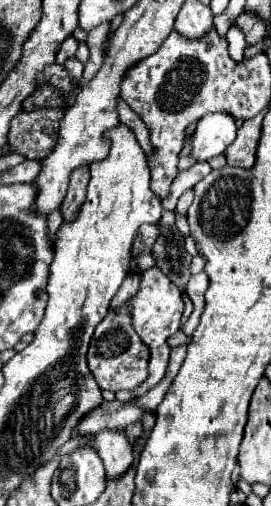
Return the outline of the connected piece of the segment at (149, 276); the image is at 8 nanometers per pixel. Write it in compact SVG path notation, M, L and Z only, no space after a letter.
M157 267L145 269L139 273L141 277L141 285L139 291L131 297L129 305L131 305L131 317L133 317L133 329L135 333L141 337L141 341L149 347L151 357L149 357L149 377L147 381L143 381L141 387L133 389L133 397L141 397L145 395L151 387L155 387L167 371L167 363L169 363L169 345L167 339L181 329L181 315L183 315L183 299L181 299L181 291L177 285L173 285L173 281L161 273Z

